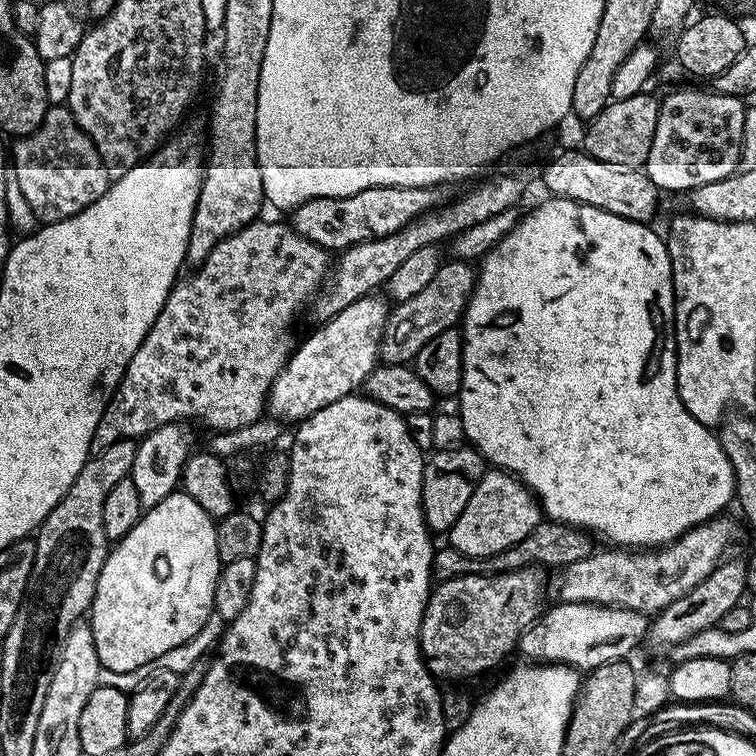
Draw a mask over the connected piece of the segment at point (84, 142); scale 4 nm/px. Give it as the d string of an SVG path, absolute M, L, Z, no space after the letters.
M67 106L49 107L42 126L13 144L10 172L17 176L19 189L41 225L62 222L106 194L110 183L106 166Z

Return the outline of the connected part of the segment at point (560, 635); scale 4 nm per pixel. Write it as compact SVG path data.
M556 602L520 636L518 652L528 662L569 664L577 670L591 670L606 662L631 657L631 652L648 635L649 617L629 608L611 608L605 604Z

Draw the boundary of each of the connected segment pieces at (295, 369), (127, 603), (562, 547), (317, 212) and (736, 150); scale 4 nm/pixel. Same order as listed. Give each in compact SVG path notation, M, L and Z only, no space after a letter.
M373 294L370 296L363 296L358 302L354 302L350 306L346 306L346 310L342 310L338 315L334 318L330 318L329 320L323 321L319 325L320 329L317 332L312 332L308 337L305 338L304 341L297 343L295 345L294 351L291 356L288 357L288 364L285 366L282 371L278 374L278 378L272 383L272 388L268 392L268 403L266 405L266 412L269 417L276 417L280 421L283 422L299 422L301 420L305 420L307 416L310 414L314 414L318 410L322 410L326 406L330 406L330 402L338 402L342 399L343 396L351 396L353 393L357 391L363 385L364 379L366 379L369 374L377 366L378 357L380 354L380 339L382 338L382 334L384 333L384 327L386 326L386 322L388 321L388 313L390 311L389 305L385 303L383 299L379 300L379 295Z
M182 490L171 492L158 506L147 509L121 540L111 545L98 574L90 623L101 669L132 671L153 662L168 650L190 642L214 616L214 586L221 570L216 520Z
M541 522L534 530L530 530L530 534L526 534L526 538L522 538L522 542L518 542L506 550L498 550L498 554L493 556L461 556L458 550L454 550L450 546L437 547L432 554L432 571L435 579L441 581L470 574L479 576L506 574L533 566L539 566L544 570L549 570L548 568L562 570L568 564L591 556L594 551L592 543L594 543L593 537L587 531L571 528L568 524Z
M382 186L370 190L358 190L358 194L342 198L314 198L291 209L290 223L294 231L302 234L302 238L310 238L310 242L329 250L343 250L355 244L370 242L374 238L386 238L402 230L420 216L425 216L432 209L441 207L446 200L444 191L445 189L440 186L431 188Z
M680 88L660 100L658 126L654 130L654 142L650 146L650 154L643 171L648 173L650 182L654 182L654 186L664 194L687 194L698 186L724 180L741 167L745 122L746 104L741 97L726 96L715 90L707 92L704 88Z

